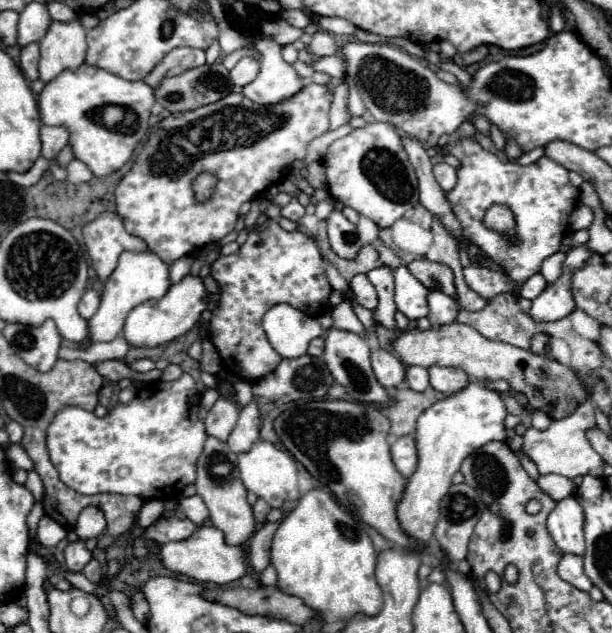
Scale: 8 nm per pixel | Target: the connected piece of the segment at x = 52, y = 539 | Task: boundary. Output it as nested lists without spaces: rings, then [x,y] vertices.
[[[42,516],[40,524],[38,524],[38,540],[48,546],[54,548],[60,540],[66,538],[66,528],[62,528],[56,520],[52,520],[50,516]]]

